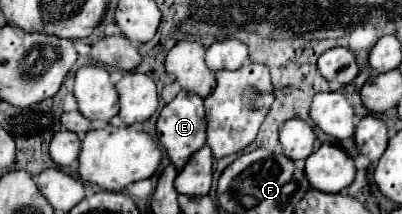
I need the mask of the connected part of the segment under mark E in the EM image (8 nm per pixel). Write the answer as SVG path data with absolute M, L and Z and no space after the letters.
M179 91L177 97L167 103L157 119L157 137L159 143L165 147L169 161L175 165L177 171L181 171L187 163L187 159L199 151L205 145L205 109L203 109L203 99L189 93L189 91Z

